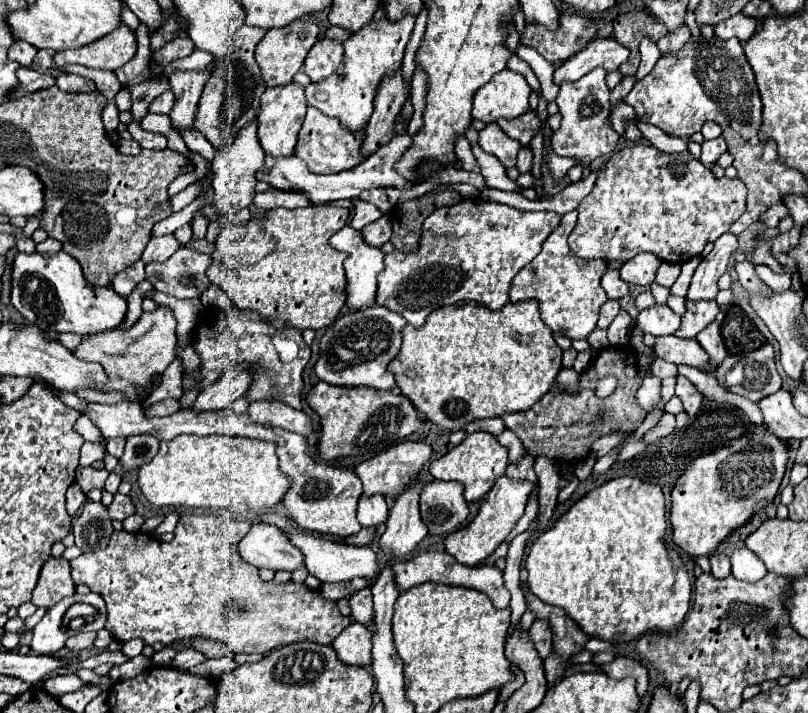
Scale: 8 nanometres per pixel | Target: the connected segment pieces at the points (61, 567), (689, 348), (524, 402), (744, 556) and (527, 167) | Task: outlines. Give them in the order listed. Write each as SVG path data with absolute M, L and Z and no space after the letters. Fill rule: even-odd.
M49 556L47 562L41 568L39 582L33 590L31 602L35 606L51 608L59 600L73 596L75 594L75 584L71 580L71 568L65 558L55 558Z
M659 336L657 344L655 344L655 352L659 358L673 362L675 366L685 364L685 366L693 366L705 374L717 376L717 366L711 366L707 352L699 346L699 342L693 340L683 340L677 336Z
M535 300L507 302L497 312L491 312L477 302L465 302L433 310L421 328L407 324L403 328L401 350L391 360L389 370L393 372L401 394L407 394L413 406L433 424L447 430L461 430L473 420L531 408L543 392L553 386L555 376L561 370L561 354L563 350L553 340L553 332L543 324Z
M743 546L731 554L731 574L737 580L757 582L767 574L767 568L763 566L763 560L759 560L759 556Z
M523 146L523 148L519 150L519 156L517 156L517 164L515 164L515 168L517 168L521 174L531 172L531 162L533 162L533 152L531 152L529 146Z

